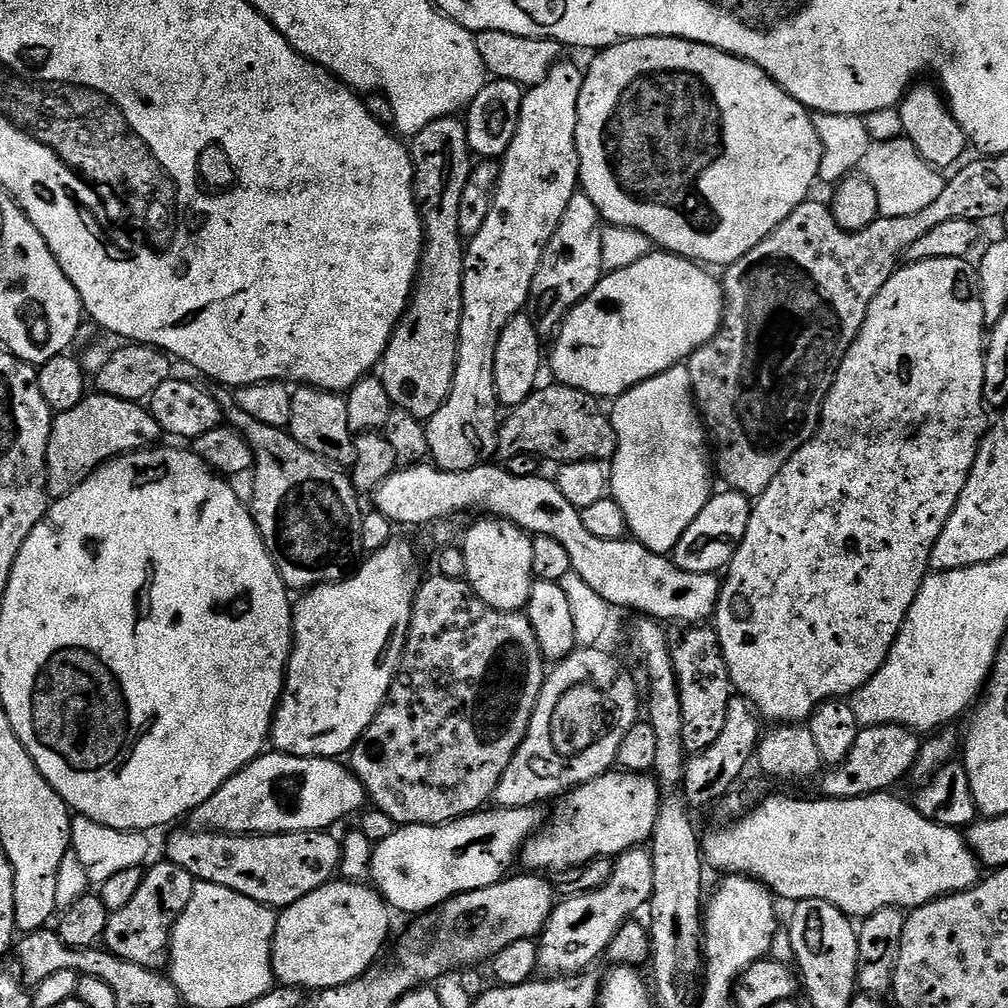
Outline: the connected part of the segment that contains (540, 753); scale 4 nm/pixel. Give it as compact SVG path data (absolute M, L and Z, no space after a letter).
M600 646L577 647L545 675L526 738L496 787L494 800L499 807L531 808L539 800L551 801L616 764L622 738L641 719L642 692L610 653L596 647Z

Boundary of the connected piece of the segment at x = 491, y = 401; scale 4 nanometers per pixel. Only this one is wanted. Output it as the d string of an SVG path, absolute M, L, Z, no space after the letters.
M557 62L552 69L542 78L542 82L531 85L524 93L522 110L518 118L518 130L514 134L514 142L504 151L502 163L500 164L500 180L496 183L496 196L492 199L492 209L490 214L486 214L486 222L482 222L482 230L474 234L467 241L464 254L464 289L462 298L464 299L464 309L462 310L462 322L460 323L460 337L458 338L458 354L456 355L456 369L454 370L454 382L450 386L450 394L446 402L442 402L442 410L434 414L426 421L428 430L428 450L431 459L441 468L465 472L467 468L475 468L481 463L484 452L484 444L491 445L498 431L498 416L496 420L496 408L498 401L496 398L496 387L494 386L494 350L498 350L498 338L502 338L502 330L513 320L515 316L521 315L525 311L524 307L530 304L530 286L534 282L534 274L538 274L538 262L542 262L542 254L554 238L554 230L558 230L558 222L562 222L562 214L566 214L566 206L570 203L570 198L578 191L578 181L580 179L580 163L576 153L576 127L578 126L578 98L582 90L584 72L576 69L572 64Z

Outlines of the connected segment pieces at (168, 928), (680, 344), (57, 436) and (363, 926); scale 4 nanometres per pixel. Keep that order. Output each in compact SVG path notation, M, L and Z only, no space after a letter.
M161 862L152 869L149 867L145 871L142 886L138 886L138 894L134 894L134 898L130 898L122 910L108 917L103 938L108 951L143 968L163 969L170 960L172 931L182 910L190 906L197 883L190 873L182 870L182 866Z
M652 250L638 262L634 262L634 266L626 266L622 270L601 276L598 286L594 286L594 290L590 290L588 297L582 302L575 304L568 311L568 315L564 318L564 323L560 326L560 331L554 337L556 345L552 348L552 372L556 376L553 377L559 383L588 392L597 398L605 398L604 396L619 398L625 392L629 392L635 384L641 384L643 380L654 378L658 374L670 370L676 364L685 363L692 353L697 352L702 345L716 337L716 331L720 329L720 323L724 320L726 307L724 289L721 281L717 277L715 280L708 272L711 271L707 267L691 260L686 260L683 256L674 256L672 253L663 250Z
M99 394L85 395L74 410L61 412L53 419L44 463L47 491L56 498L65 496L100 465L115 457L151 448L159 436L162 436L161 426L143 403Z
M343 878L333 879L318 890L298 898L289 908L276 917L276 933L272 943L272 974L281 985L301 990L333 988L358 980L377 963L380 951L388 940L392 928L392 916L388 903L375 887L364 882L353 882Z

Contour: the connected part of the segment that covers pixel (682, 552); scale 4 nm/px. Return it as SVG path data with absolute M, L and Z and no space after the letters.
M731 490L717 491L702 506L702 514L690 522L686 534L682 534L674 549L674 559L678 567L691 572L723 573L734 558L742 538L746 538L746 526L750 522L752 504L749 497Z

